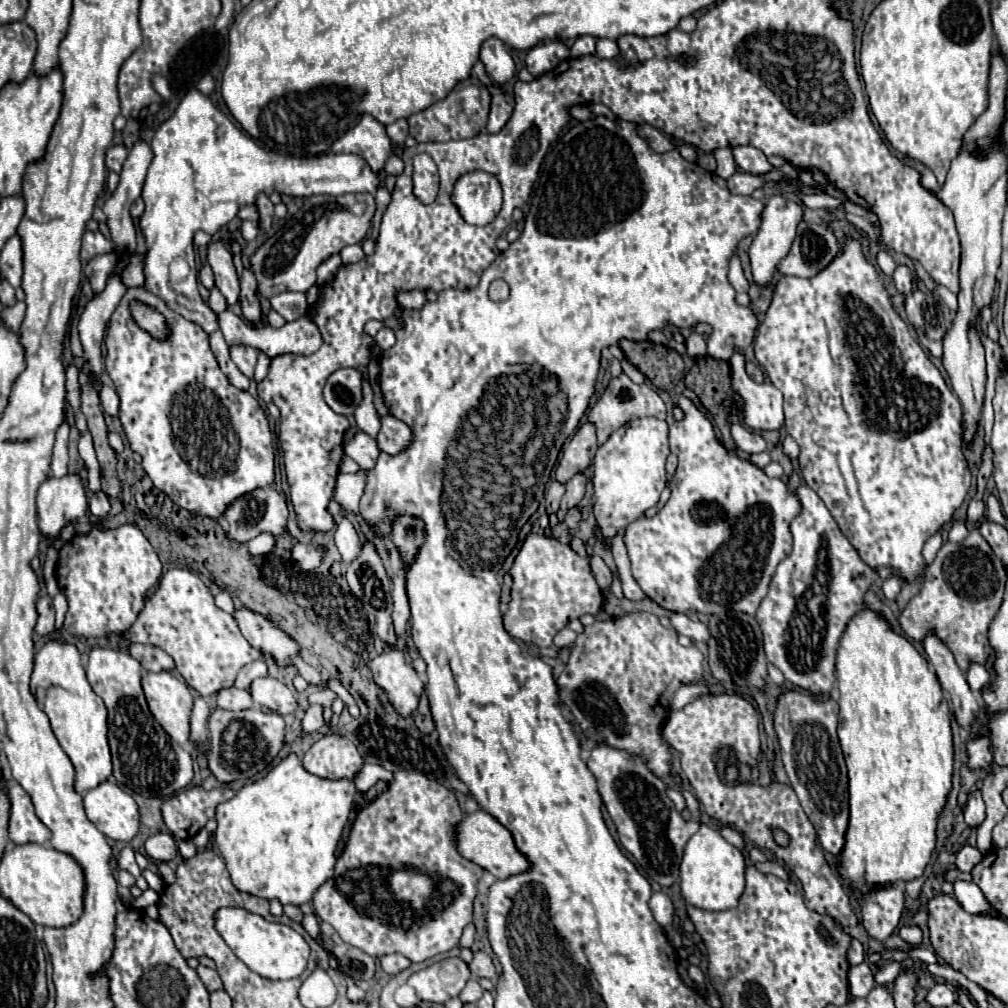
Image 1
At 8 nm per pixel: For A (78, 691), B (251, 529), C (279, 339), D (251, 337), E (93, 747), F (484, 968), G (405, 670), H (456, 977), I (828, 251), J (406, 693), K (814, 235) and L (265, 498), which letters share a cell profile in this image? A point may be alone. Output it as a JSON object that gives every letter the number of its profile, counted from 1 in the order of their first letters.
{"A":1,"B":2,"C":3,"D":3,"E":1,"F":4,"G":5,"H":6,"I":7,"J":5,"K":7,"L":2}

